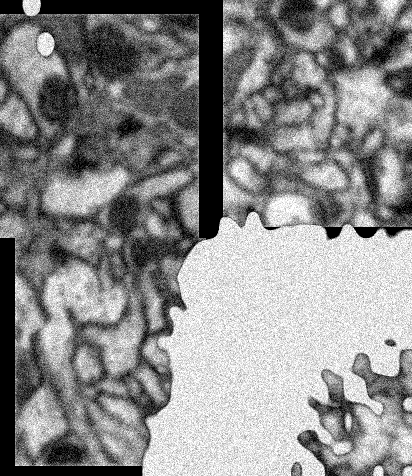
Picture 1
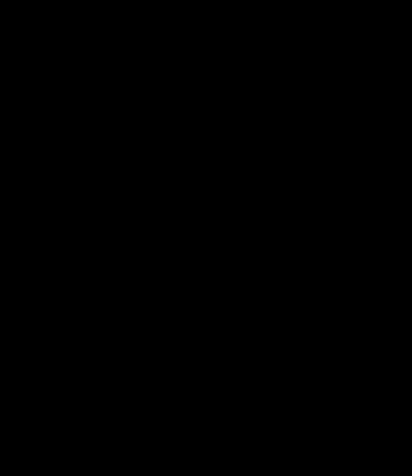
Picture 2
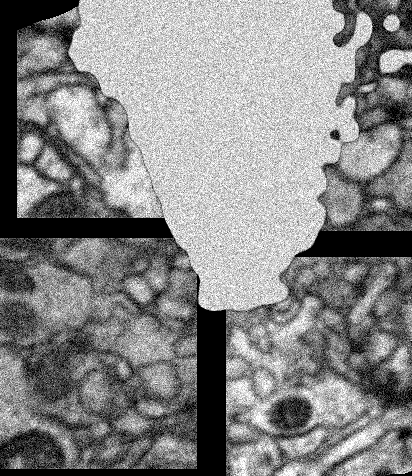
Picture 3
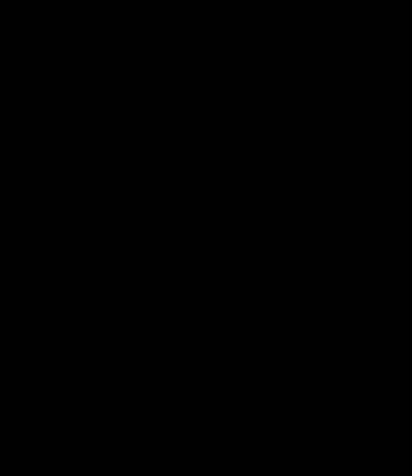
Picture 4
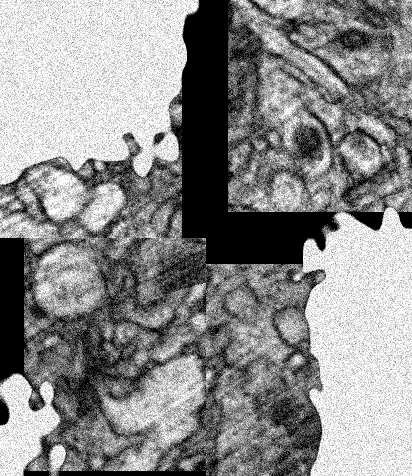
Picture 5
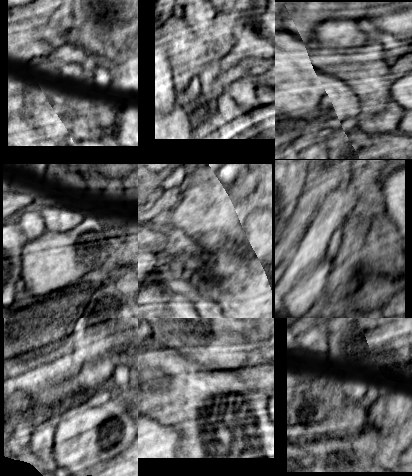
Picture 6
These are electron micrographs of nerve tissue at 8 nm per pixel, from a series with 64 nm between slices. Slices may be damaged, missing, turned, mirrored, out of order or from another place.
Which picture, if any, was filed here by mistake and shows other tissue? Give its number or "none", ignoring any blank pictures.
none

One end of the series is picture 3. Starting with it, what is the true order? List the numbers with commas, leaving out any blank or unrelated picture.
3, 5, 6, 1

